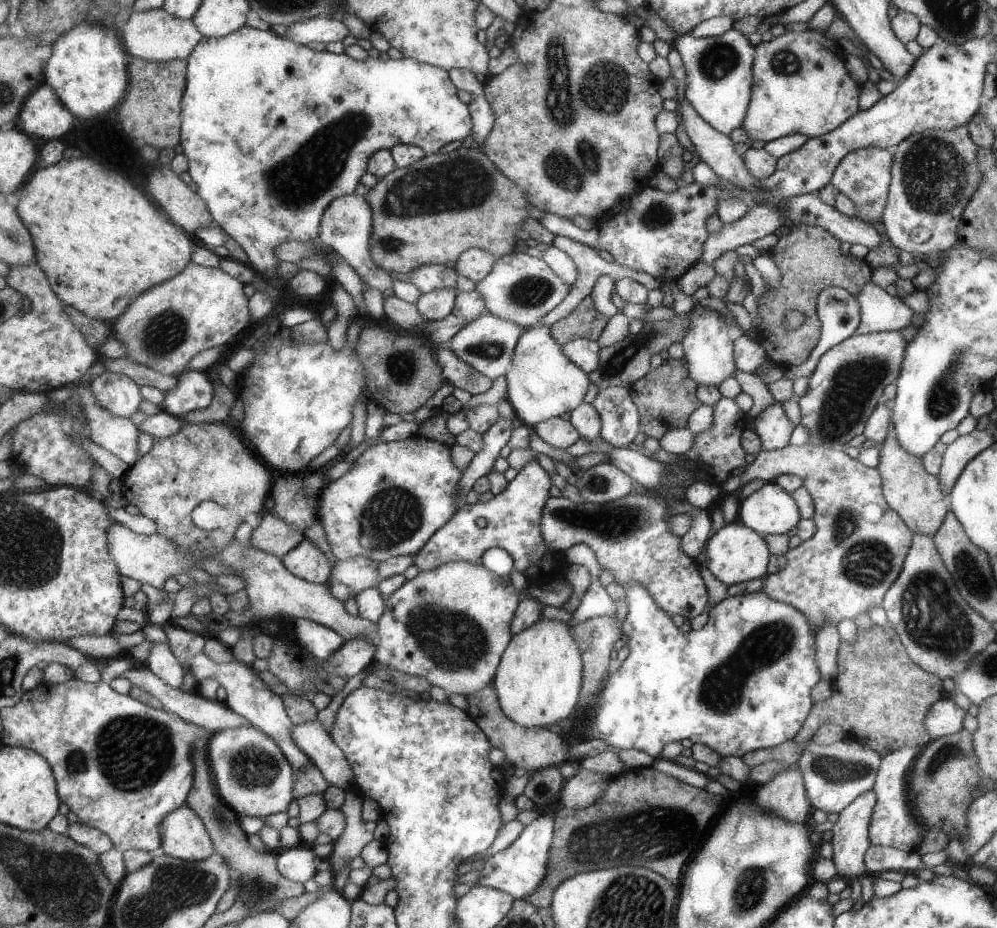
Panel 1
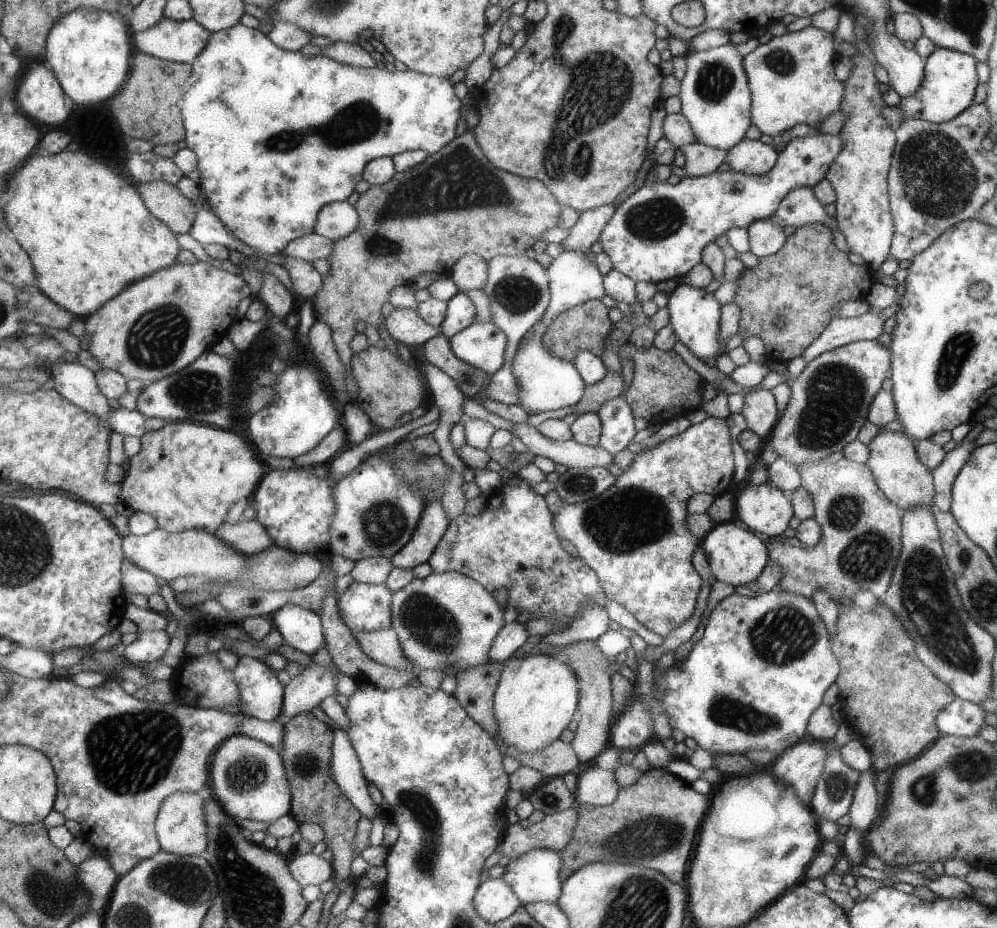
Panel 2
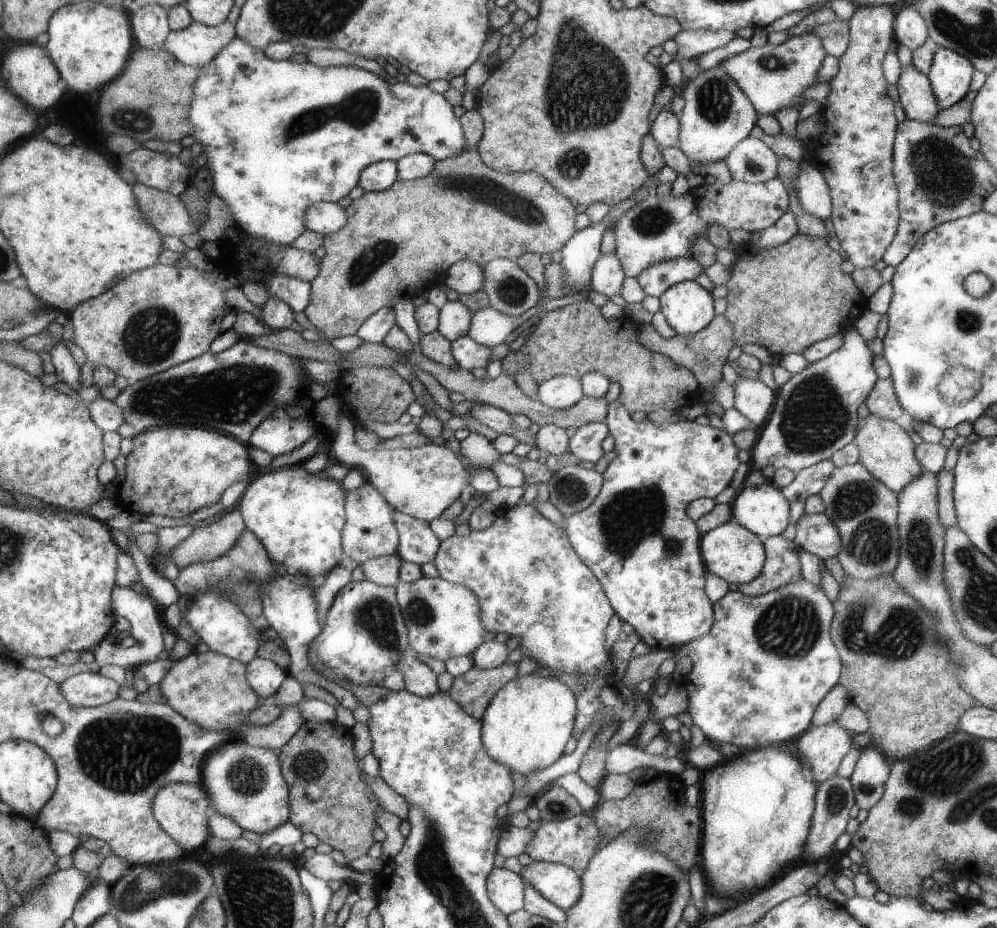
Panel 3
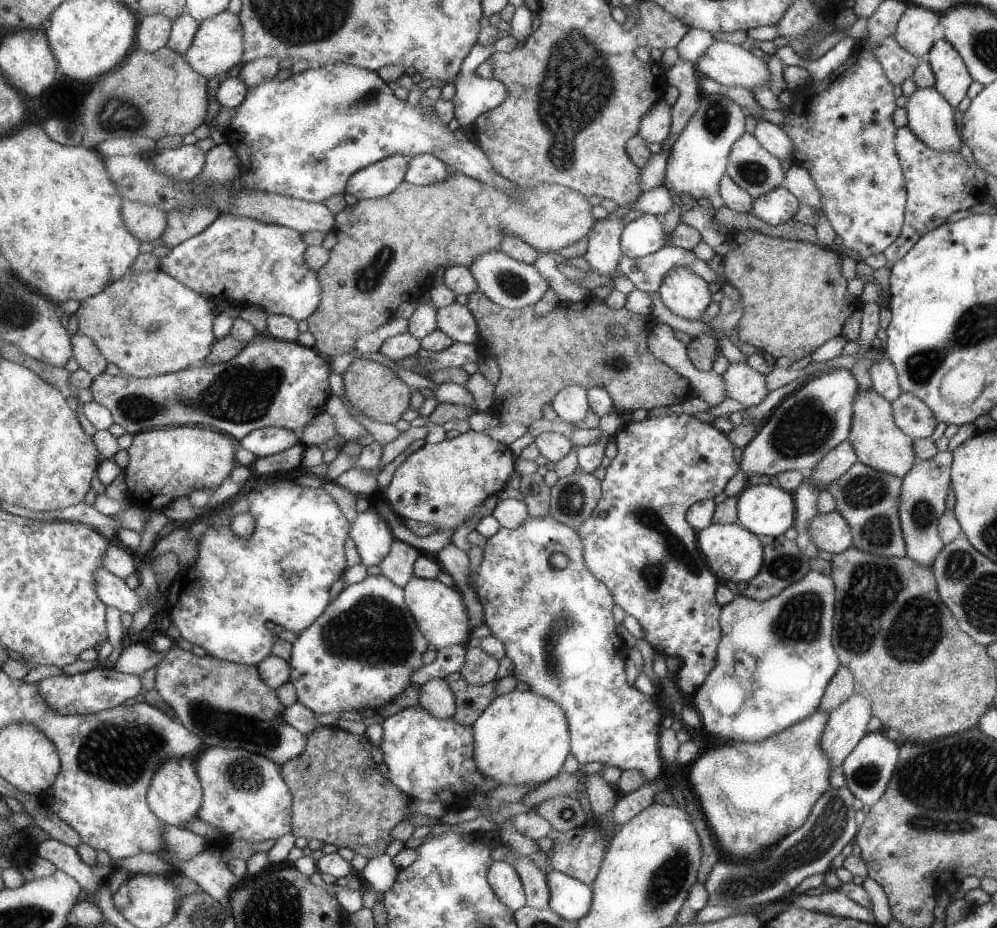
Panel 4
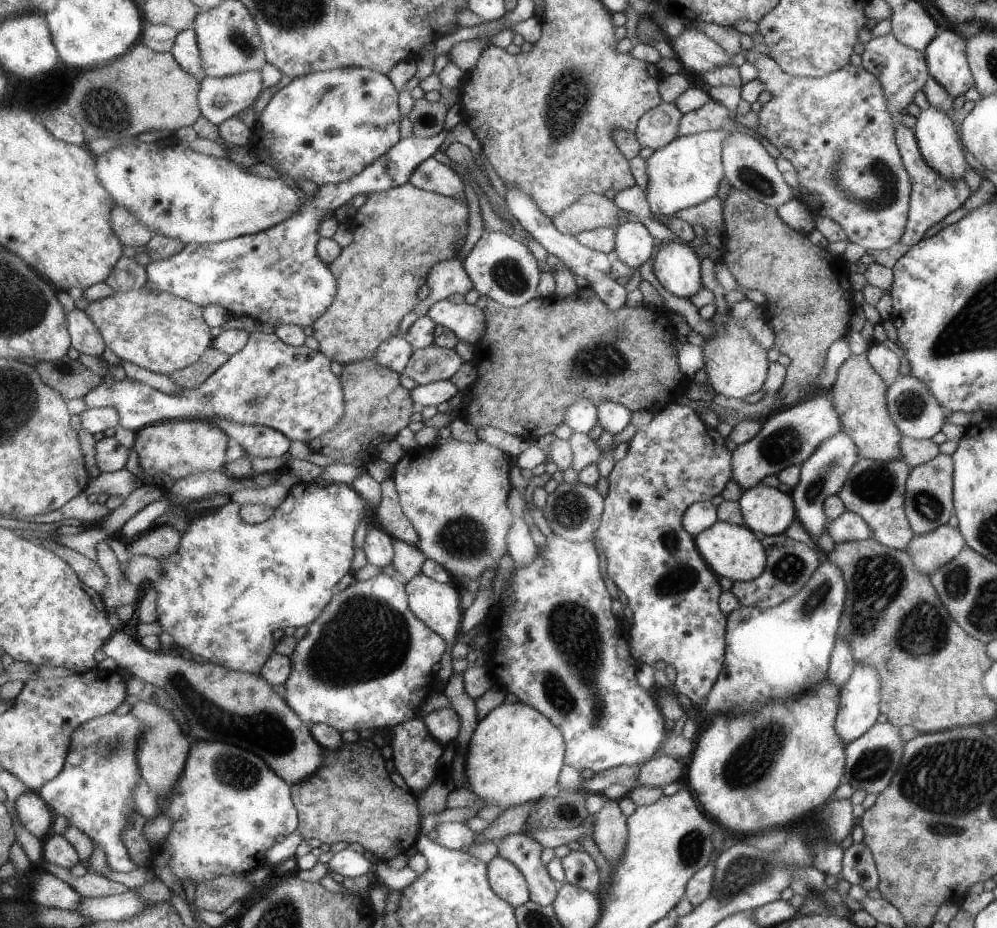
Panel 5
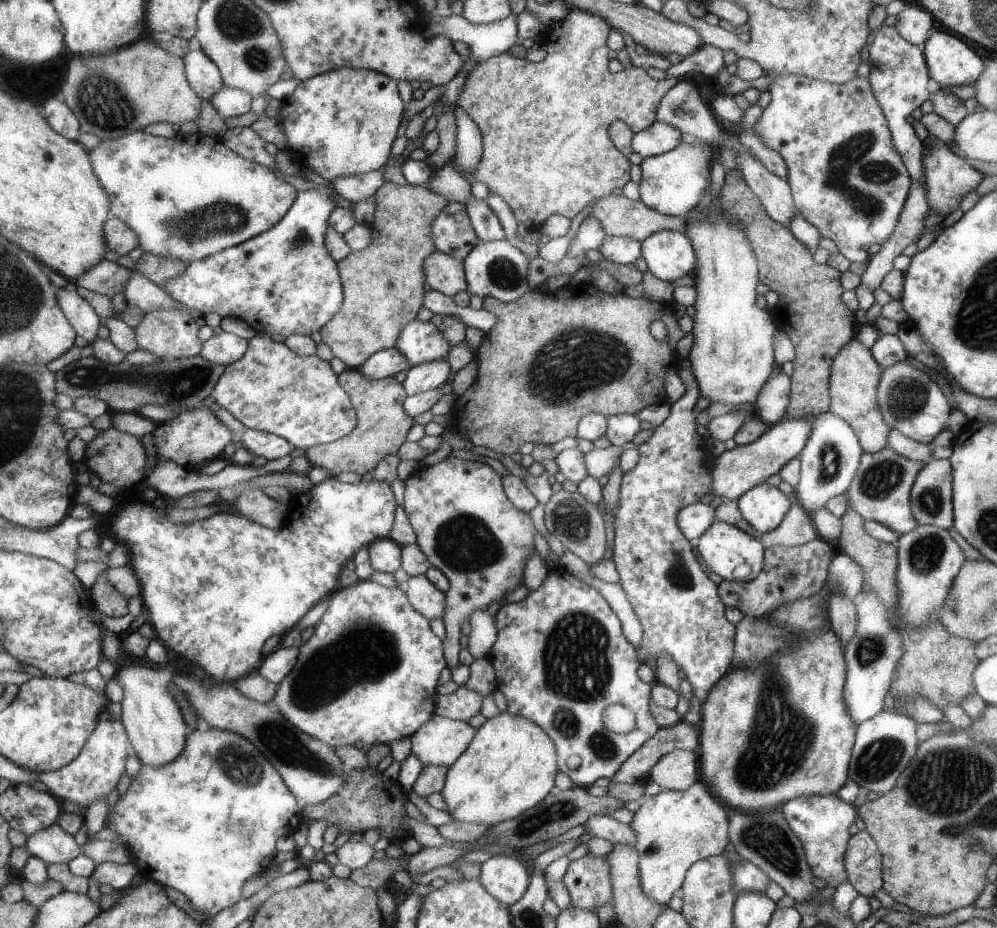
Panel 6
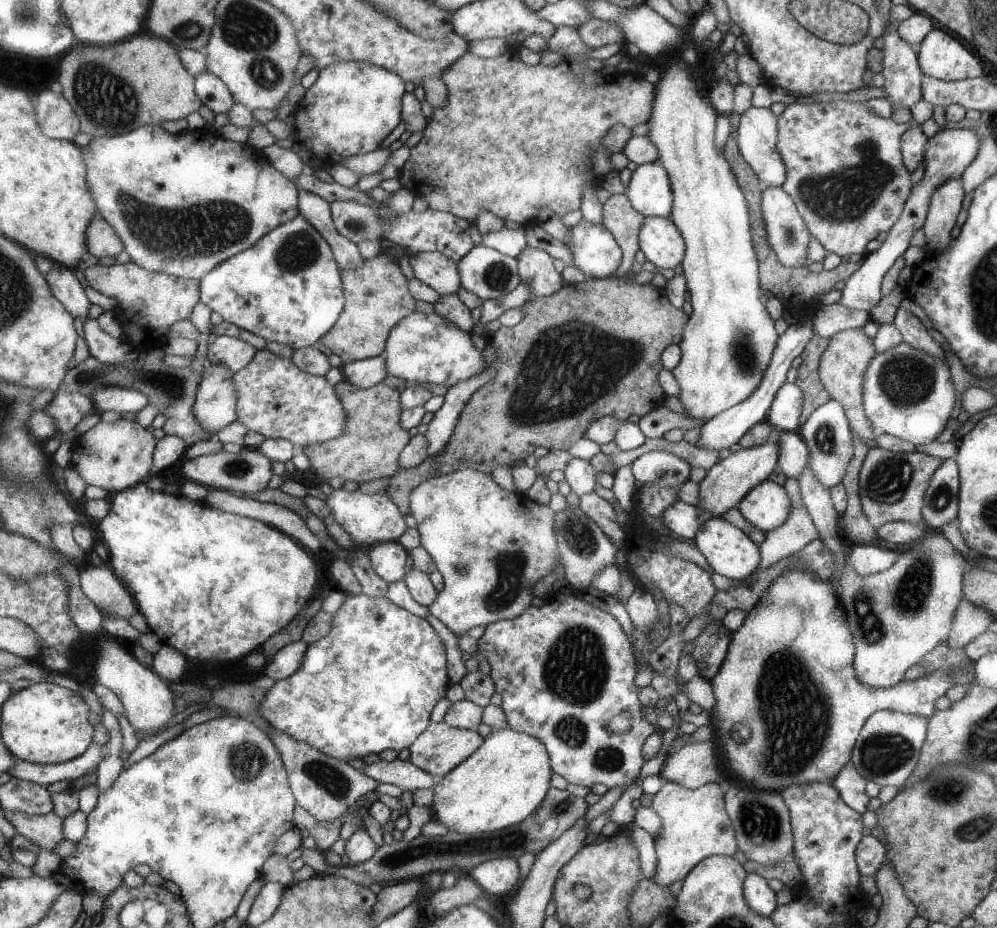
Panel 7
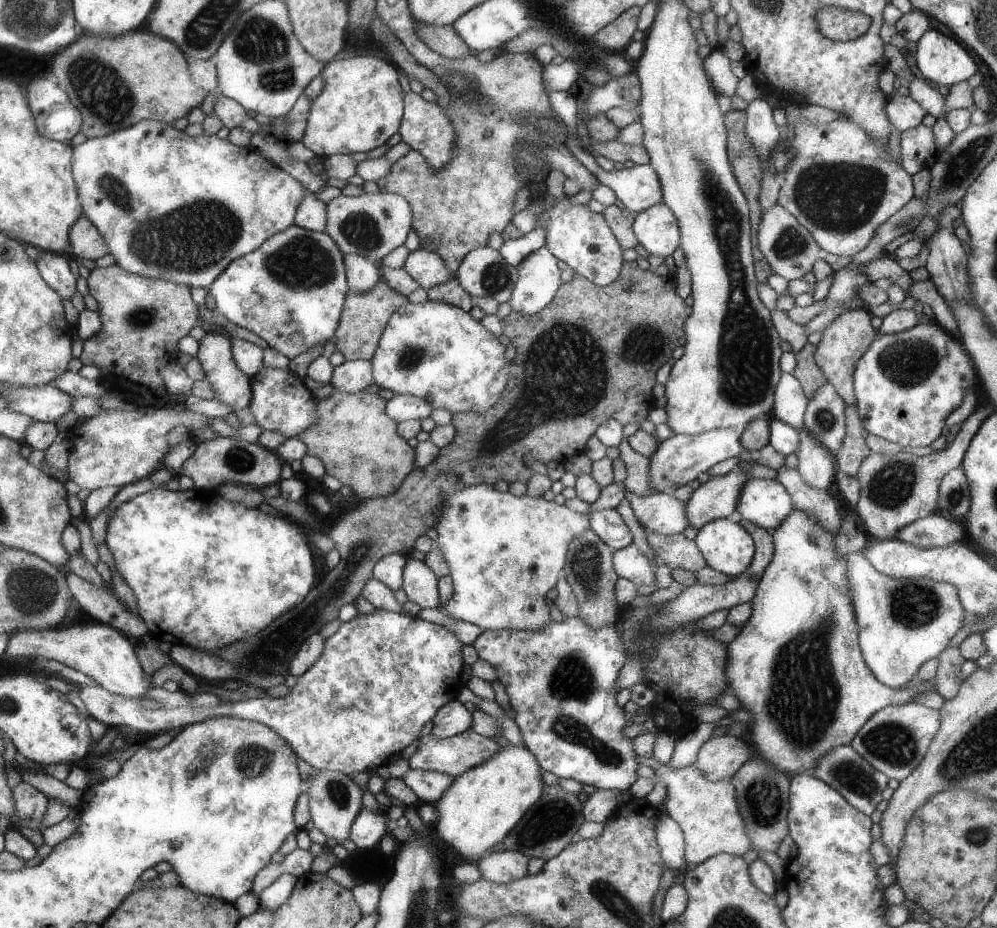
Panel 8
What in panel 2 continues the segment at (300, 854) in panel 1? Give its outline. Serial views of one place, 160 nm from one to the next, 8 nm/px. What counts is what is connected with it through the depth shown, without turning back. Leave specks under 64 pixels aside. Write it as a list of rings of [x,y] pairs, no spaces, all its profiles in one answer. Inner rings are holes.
[[[313,852],[301,854],[289,858],[289,868],[293,876],[303,885],[323,884],[327,880],[333,880],[333,863],[324,860]]]

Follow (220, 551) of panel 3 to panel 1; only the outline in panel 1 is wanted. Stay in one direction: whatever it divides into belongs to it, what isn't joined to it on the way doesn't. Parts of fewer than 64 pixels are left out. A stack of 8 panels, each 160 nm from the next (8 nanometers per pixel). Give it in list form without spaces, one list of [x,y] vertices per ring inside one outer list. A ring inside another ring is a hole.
[[[272,512],[264,515],[263,522],[252,532],[252,545],[283,559],[305,538],[303,531],[295,529]]]

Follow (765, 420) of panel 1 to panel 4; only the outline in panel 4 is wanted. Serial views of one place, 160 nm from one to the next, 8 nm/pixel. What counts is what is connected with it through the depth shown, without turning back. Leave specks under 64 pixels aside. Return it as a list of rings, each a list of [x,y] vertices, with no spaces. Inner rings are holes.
[[[745,361],[728,363],[723,374],[726,396],[740,402],[745,407],[765,402],[768,393],[764,375],[751,368]]]

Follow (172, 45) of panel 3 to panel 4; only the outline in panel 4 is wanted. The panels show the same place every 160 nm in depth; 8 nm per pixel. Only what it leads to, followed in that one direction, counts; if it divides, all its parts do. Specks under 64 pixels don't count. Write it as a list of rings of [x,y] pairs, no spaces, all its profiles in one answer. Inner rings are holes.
[[[220,12],[217,16],[200,22],[198,33],[185,57],[199,74],[205,75],[208,79],[224,80],[236,64],[243,62],[243,52],[245,52],[243,32],[244,24],[241,22],[240,13]]]

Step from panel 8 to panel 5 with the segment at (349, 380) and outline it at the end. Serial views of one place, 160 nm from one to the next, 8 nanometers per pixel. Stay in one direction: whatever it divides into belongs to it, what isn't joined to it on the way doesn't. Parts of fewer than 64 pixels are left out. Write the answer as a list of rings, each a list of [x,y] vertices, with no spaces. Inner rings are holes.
[[[401,334],[385,340],[384,345],[377,350],[374,358],[381,366],[401,373],[407,369],[409,360],[415,352],[416,349],[413,347],[413,344]]]

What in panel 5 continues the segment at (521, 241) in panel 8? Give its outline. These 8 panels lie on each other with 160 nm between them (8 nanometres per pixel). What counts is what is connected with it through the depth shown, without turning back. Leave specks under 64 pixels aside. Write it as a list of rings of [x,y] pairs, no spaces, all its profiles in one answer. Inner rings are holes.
[[[438,158],[425,160],[411,176],[410,184],[452,198],[465,199],[465,184],[453,168],[439,162]]]

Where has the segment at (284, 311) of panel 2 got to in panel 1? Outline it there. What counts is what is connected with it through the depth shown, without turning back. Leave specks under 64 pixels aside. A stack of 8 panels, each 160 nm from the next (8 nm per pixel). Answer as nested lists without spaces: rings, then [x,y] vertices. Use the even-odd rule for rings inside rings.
[[[242,26],[239,30],[221,38],[203,37],[200,44],[188,58],[188,84],[182,98],[182,148],[189,157],[188,172],[196,183],[197,192],[208,203],[209,210],[217,221],[250,256],[252,270],[270,283],[277,291],[285,290],[283,278],[277,272],[279,259],[276,248],[293,241],[312,241],[320,236],[320,226],[324,212],[339,197],[352,195],[361,178],[368,172],[368,164],[372,154],[380,150],[392,150],[394,146],[407,143],[424,148],[429,154],[439,153],[450,142],[465,140],[472,135],[473,116],[469,115],[469,106],[457,94],[457,86],[453,84],[448,70],[427,63],[403,57],[400,59],[381,60],[369,57],[358,61],[347,53],[334,54],[328,51],[311,50],[285,36],[277,36],[272,30],[259,30]],[[319,106],[326,106],[326,112],[319,114]]]

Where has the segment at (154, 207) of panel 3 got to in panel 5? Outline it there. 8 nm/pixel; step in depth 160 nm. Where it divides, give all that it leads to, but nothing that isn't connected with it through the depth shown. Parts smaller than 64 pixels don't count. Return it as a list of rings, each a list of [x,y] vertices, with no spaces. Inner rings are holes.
[[[116,204],[111,216],[112,228],[123,240],[123,245],[130,247],[146,246],[156,236],[156,233],[143,224],[135,214],[131,214],[125,206]]]

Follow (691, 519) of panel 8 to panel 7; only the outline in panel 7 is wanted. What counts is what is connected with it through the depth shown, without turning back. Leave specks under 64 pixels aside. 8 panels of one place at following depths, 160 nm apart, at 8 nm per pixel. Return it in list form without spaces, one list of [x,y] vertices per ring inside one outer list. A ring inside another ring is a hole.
[[[768,438],[763,445],[740,449],[725,459],[717,461],[709,470],[706,470],[705,476],[698,482],[698,500],[695,508],[706,510],[711,517],[721,517],[729,509],[737,506],[753,486],[767,479],[771,470],[775,468],[778,458],[777,441],[775,438]]]

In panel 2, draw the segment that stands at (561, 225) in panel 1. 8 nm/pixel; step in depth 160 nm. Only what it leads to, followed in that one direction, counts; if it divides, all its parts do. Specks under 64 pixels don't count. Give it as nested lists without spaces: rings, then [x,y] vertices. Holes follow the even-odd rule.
[[[937,47],[924,62],[924,75],[919,88],[910,97],[899,99],[898,106],[904,121],[906,118],[921,119],[930,123],[942,123],[956,117],[971,105],[976,86],[976,58],[951,49]],[[810,133],[795,137],[779,152],[775,166],[768,173],[746,175],[734,170],[726,172],[713,171],[702,177],[683,177],[670,185],[666,181],[641,186],[614,208],[611,218],[600,232],[599,243],[602,251],[611,259],[612,268],[627,275],[635,282],[656,283],[668,278],[681,277],[697,263],[701,262],[701,252],[705,245],[714,241],[729,228],[739,226],[747,228],[752,222],[769,219],[779,208],[785,194],[796,186],[812,187],[824,178],[828,166],[840,152],[842,140],[836,135],[819,135]]]

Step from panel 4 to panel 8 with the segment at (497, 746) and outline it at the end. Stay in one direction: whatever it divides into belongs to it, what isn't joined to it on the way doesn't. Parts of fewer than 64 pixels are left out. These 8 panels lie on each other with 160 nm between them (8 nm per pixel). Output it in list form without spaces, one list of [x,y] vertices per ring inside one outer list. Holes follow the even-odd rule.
[[[509,743],[499,753],[493,755],[484,765],[476,766],[467,773],[456,777],[455,782],[445,791],[445,794],[433,806],[439,814],[435,828],[439,836],[451,845],[464,859],[479,862],[487,854],[491,854],[494,846],[505,840],[505,837],[517,826],[517,823],[527,814],[543,796],[545,782],[539,759],[528,747],[513,746]]]

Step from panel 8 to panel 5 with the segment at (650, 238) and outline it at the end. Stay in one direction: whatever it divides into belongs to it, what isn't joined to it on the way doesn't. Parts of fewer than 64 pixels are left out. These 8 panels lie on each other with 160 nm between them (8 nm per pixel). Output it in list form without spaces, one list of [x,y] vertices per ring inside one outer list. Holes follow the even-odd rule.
[[[667,242],[652,253],[653,273],[663,290],[673,294],[675,298],[689,300],[699,288],[703,288],[700,280],[700,261],[685,243]]]

